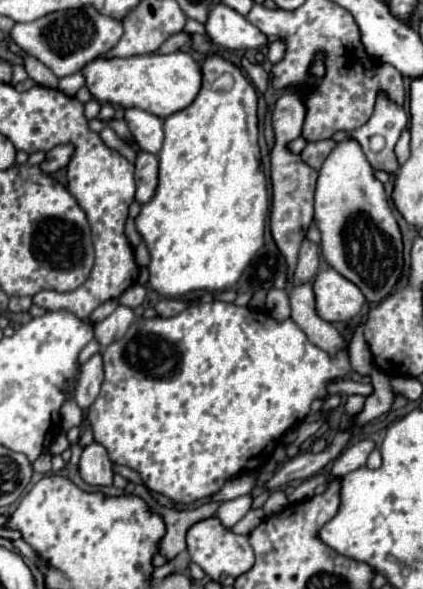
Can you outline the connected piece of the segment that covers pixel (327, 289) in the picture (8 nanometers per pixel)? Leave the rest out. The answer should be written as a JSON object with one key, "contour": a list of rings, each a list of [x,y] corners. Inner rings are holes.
{"contour":[[[331,267],[317,273],[313,291],[317,297],[317,313],[329,323],[351,321],[365,307],[361,289]]]}

